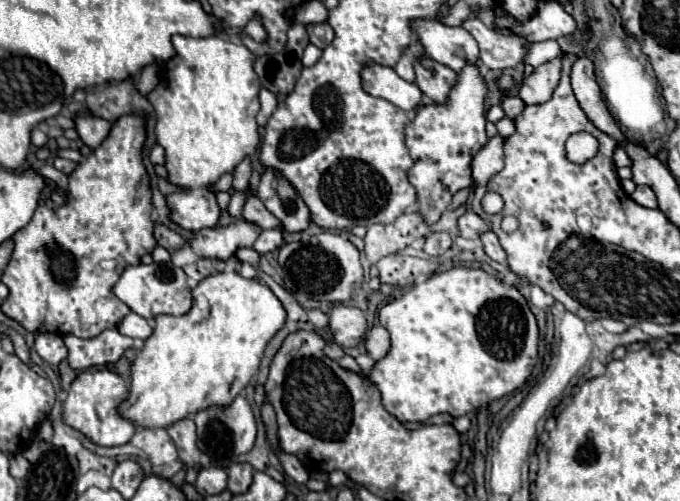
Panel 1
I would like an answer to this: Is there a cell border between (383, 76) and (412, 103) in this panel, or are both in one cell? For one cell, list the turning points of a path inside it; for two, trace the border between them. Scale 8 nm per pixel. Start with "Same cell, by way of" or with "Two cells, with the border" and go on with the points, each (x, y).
Same cell, by way of (403, 96), (411, 104)

